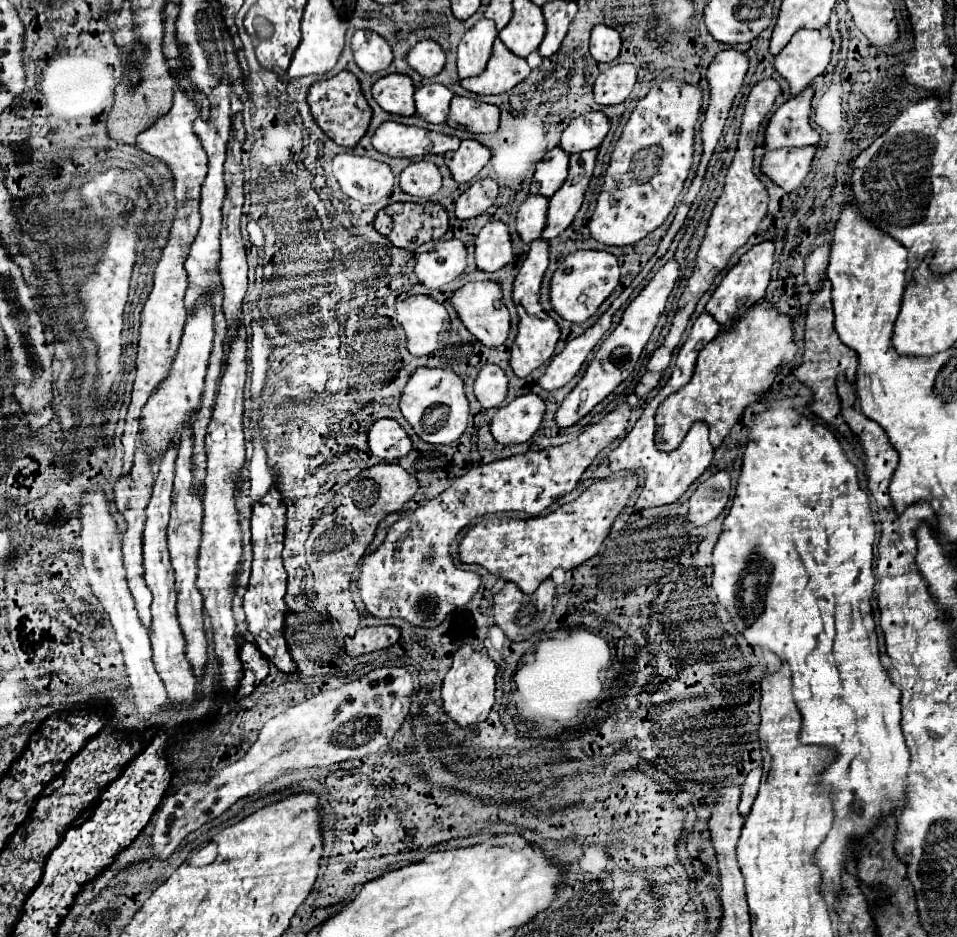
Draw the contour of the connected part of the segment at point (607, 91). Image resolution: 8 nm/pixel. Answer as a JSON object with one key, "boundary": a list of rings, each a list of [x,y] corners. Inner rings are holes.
{"boundary":[[[614,64],[594,82],[594,98],[598,104],[624,102],[636,84],[636,68],[632,64]]]}

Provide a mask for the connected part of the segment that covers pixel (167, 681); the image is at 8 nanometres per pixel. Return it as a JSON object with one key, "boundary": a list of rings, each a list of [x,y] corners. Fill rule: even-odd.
{"boundary":[[[176,446],[164,452],[158,462],[158,476],[152,486],[152,496],[146,508],[146,524],[144,524],[144,580],[154,596],[152,600],[152,628],[150,640],[154,648],[154,666],[158,676],[162,678],[168,698],[174,704],[190,704],[196,692],[196,676],[192,676],[192,666],[184,656],[184,634],[178,626],[176,616],[176,590],[174,590],[174,570],[170,564],[170,554],[166,548],[166,528],[170,520],[170,504],[172,504],[172,480],[174,480],[174,462],[176,462]]]}

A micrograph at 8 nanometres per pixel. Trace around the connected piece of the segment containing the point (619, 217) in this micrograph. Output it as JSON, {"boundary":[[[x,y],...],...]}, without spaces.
{"boundary":[[[664,80],[638,100],[636,108],[630,114],[628,124],[622,130],[620,140],[612,152],[604,186],[596,202],[596,210],[590,218],[590,234],[602,244],[608,246],[628,246],[656,230],[672,212],[678,194],[684,188],[688,172],[694,158],[694,128],[702,110],[702,90],[696,84],[686,84],[682,80]]]}

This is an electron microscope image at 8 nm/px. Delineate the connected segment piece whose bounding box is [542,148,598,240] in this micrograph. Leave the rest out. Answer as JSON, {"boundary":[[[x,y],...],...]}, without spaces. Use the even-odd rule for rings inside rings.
{"boundary":[[[592,148],[588,152],[570,156],[570,174],[548,204],[548,224],[542,232],[544,240],[556,238],[572,224],[588,190],[588,182],[592,178],[592,170],[596,164],[596,154],[598,150]]]}

